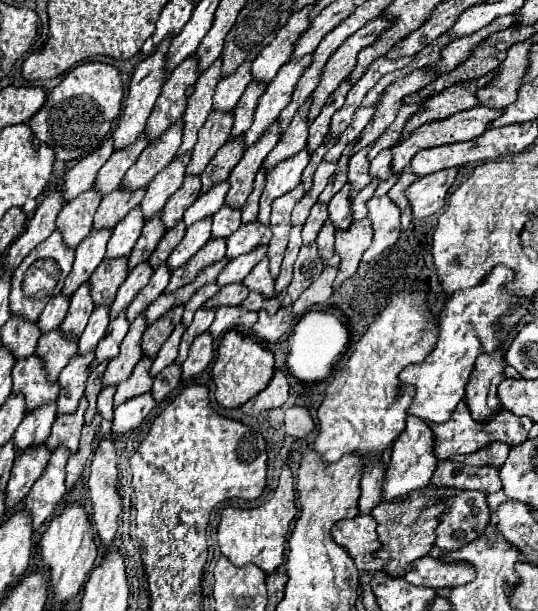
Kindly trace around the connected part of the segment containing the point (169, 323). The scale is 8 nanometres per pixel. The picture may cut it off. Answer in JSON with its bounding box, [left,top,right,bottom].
[142,305,184,357]

